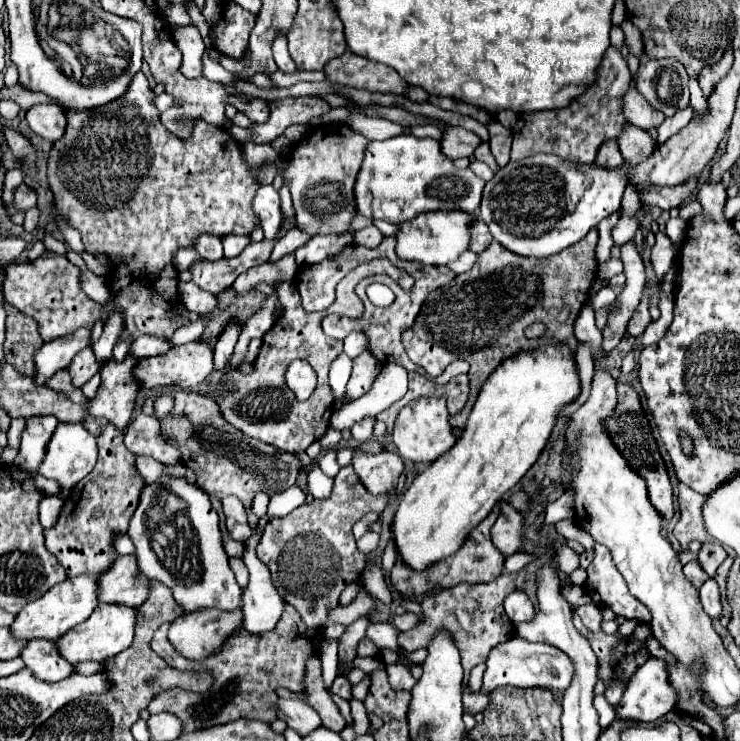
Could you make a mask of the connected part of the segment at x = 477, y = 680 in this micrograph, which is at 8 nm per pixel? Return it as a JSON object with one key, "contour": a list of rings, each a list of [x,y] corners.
{"contour":[[[480,663],[471,670],[471,678],[469,678],[469,686],[473,692],[481,690],[481,684],[483,684],[483,672],[486,670],[485,663]]]}

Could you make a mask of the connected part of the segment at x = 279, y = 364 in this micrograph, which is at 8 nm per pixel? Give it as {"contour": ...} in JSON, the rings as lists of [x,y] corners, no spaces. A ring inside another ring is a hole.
{"contour":[[[283,282],[277,288],[277,298],[283,304],[283,314],[265,334],[263,346],[255,360],[255,370],[251,374],[239,374],[239,370],[229,372],[229,376],[237,380],[237,396],[229,400],[229,396],[219,394],[217,404],[221,408],[221,414],[247,436],[283,448],[285,452],[291,452],[295,456],[303,456],[305,448],[317,442],[329,428],[329,418],[333,414],[333,394],[327,382],[327,374],[331,362],[341,354],[343,346],[323,334],[321,320],[325,312],[303,310],[301,298],[297,296],[297,288],[293,288],[293,282]],[[307,320],[311,322],[311,328],[315,326],[313,322],[317,322],[317,334],[315,330],[311,332],[311,328],[307,328]],[[295,358],[305,358],[309,364],[313,364],[317,372],[317,388],[305,402],[299,402],[295,394],[285,386],[285,370]]]}

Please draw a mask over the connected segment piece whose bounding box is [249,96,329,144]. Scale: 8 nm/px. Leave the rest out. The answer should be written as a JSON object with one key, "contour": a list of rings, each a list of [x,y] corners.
{"contour":[[[301,96],[301,98],[285,98],[269,104],[271,116],[265,124],[251,124],[251,136],[255,144],[267,144],[283,134],[283,130],[291,124],[307,124],[311,118],[321,116],[329,110],[327,100],[319,96]]]}

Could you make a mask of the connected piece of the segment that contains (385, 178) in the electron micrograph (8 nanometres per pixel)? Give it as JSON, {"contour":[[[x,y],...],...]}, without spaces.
{"contour":[[[399,134],[367,146],[353,188],[355,212],[365,218],[381,218],[393,224],[401,224],[403,220],[429,210],[461,210],[473,214],[479,208],[483,186],[485,182],[475,176],[471,168],[455,168],[455,164],[441,154],[437,140]]]}

